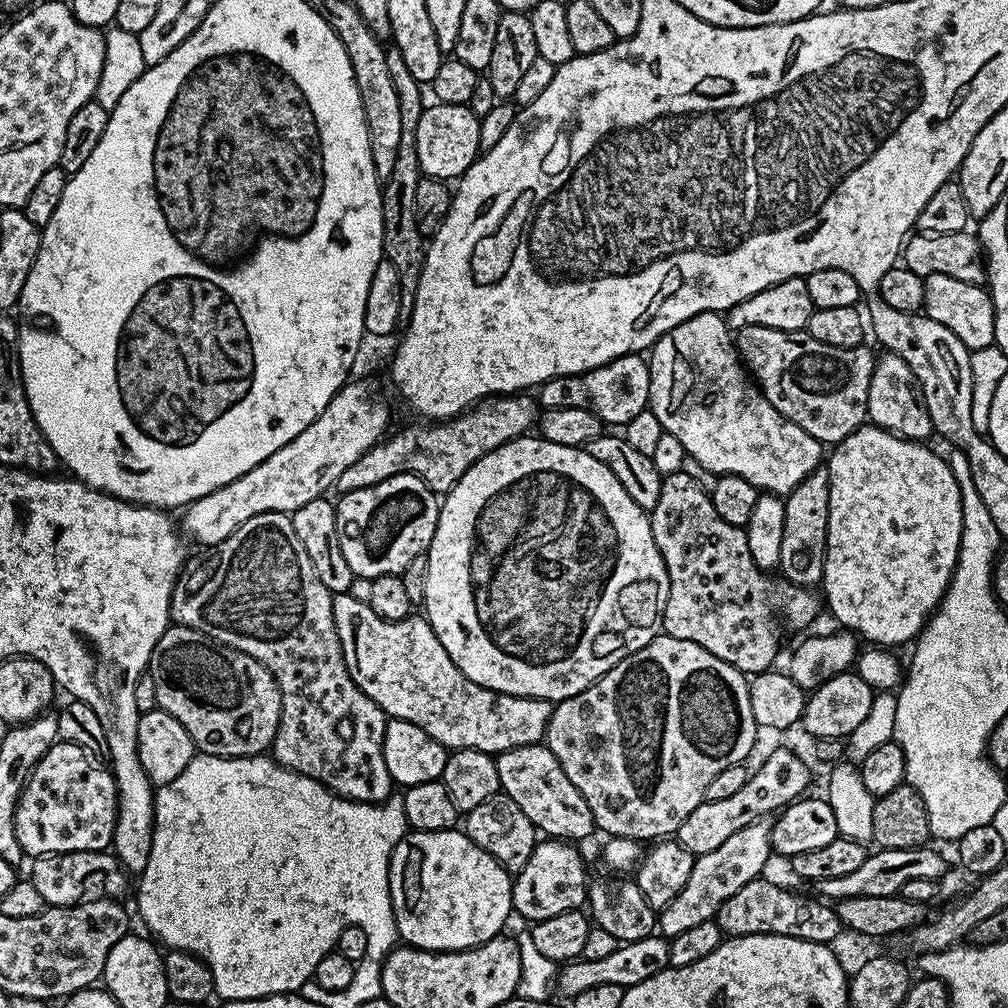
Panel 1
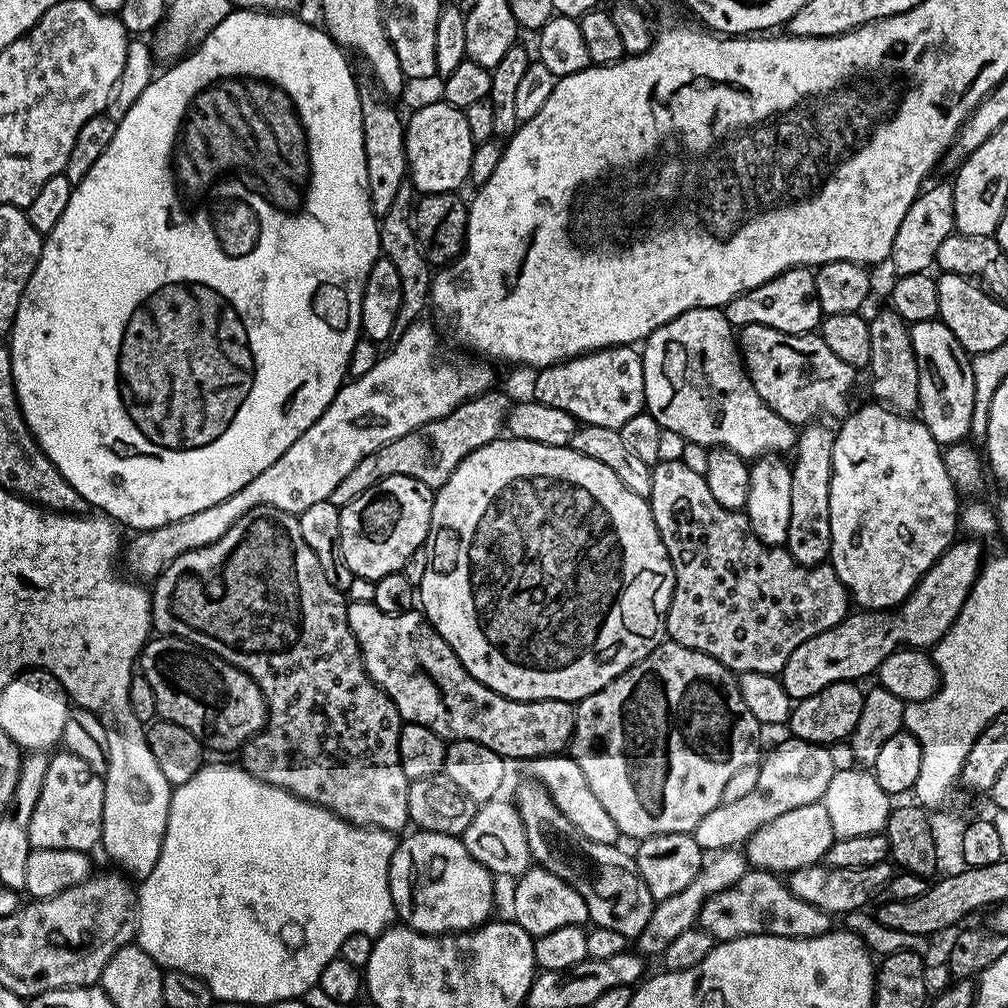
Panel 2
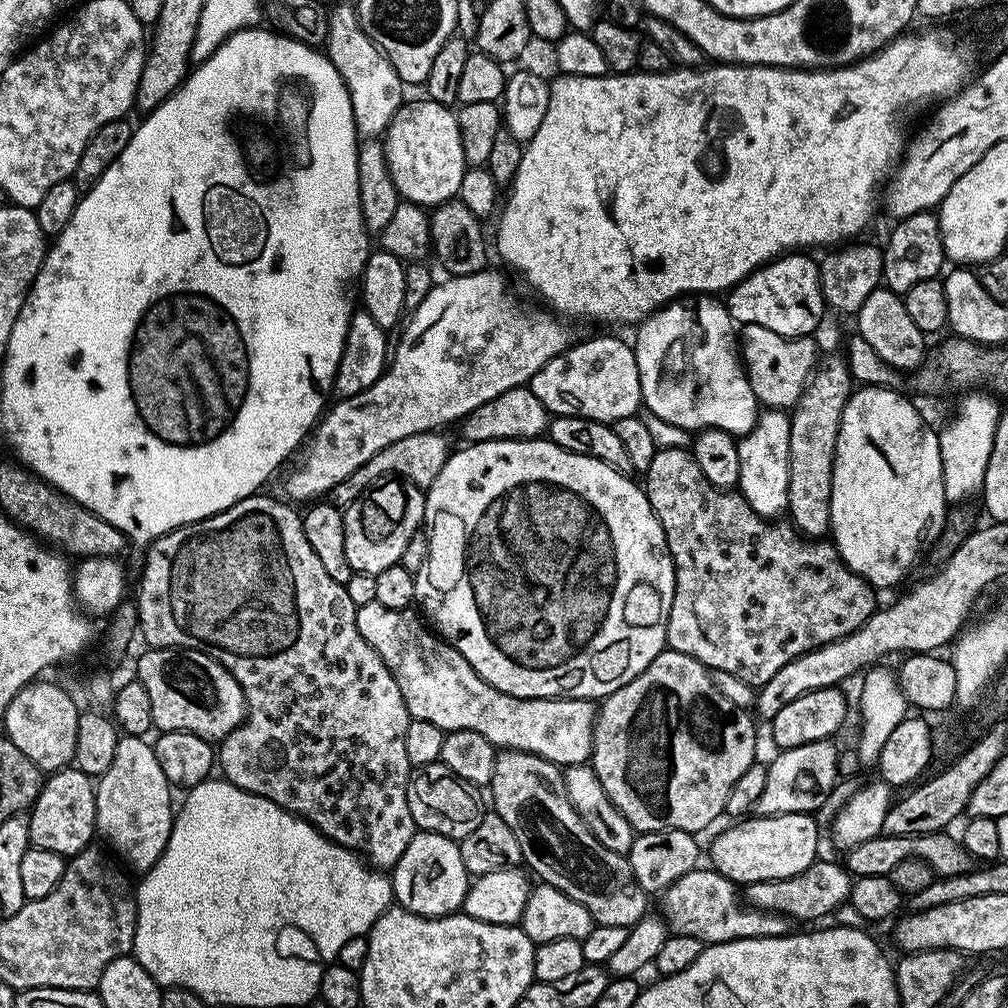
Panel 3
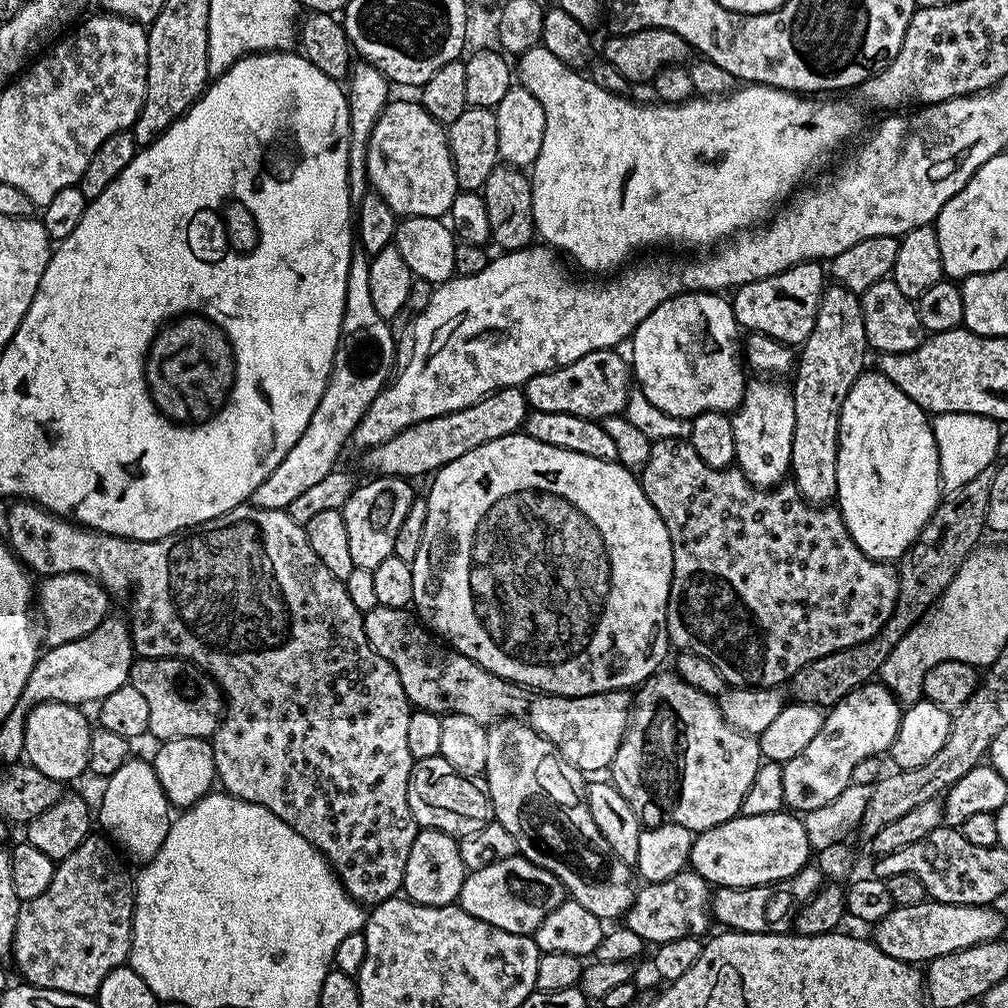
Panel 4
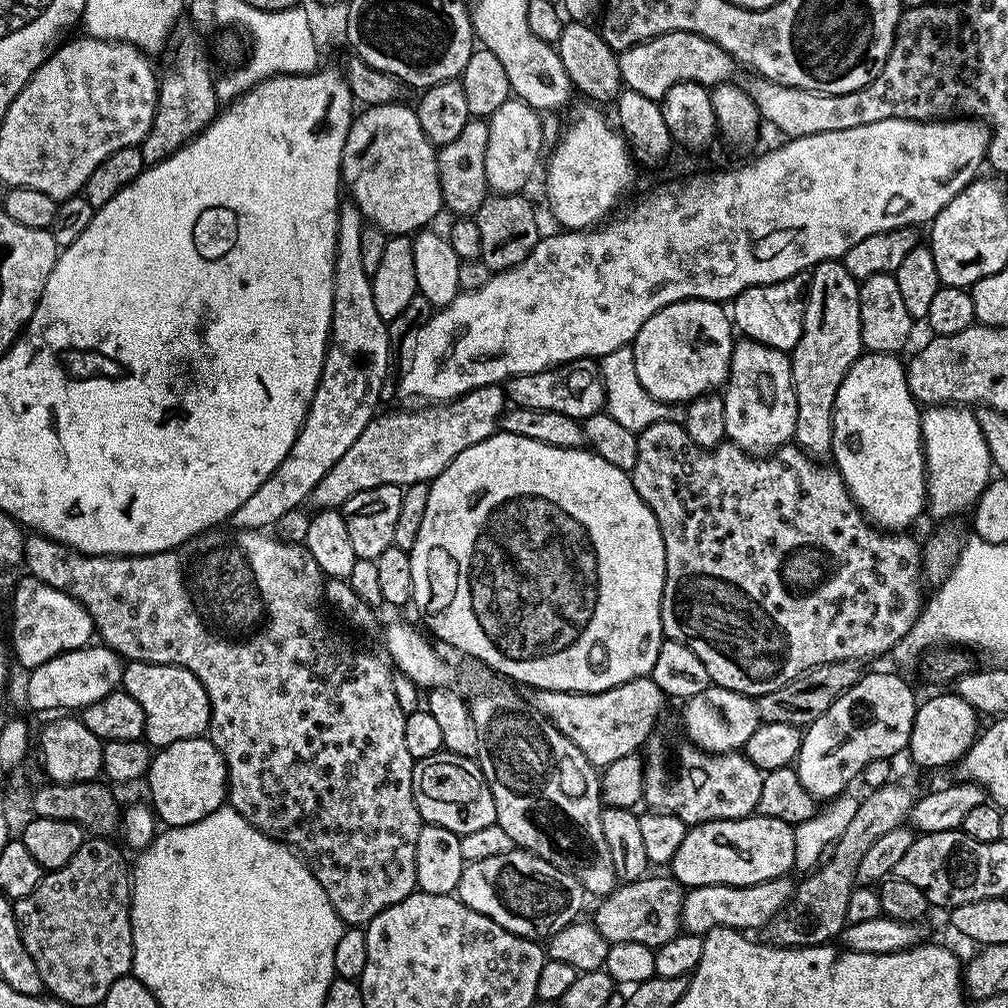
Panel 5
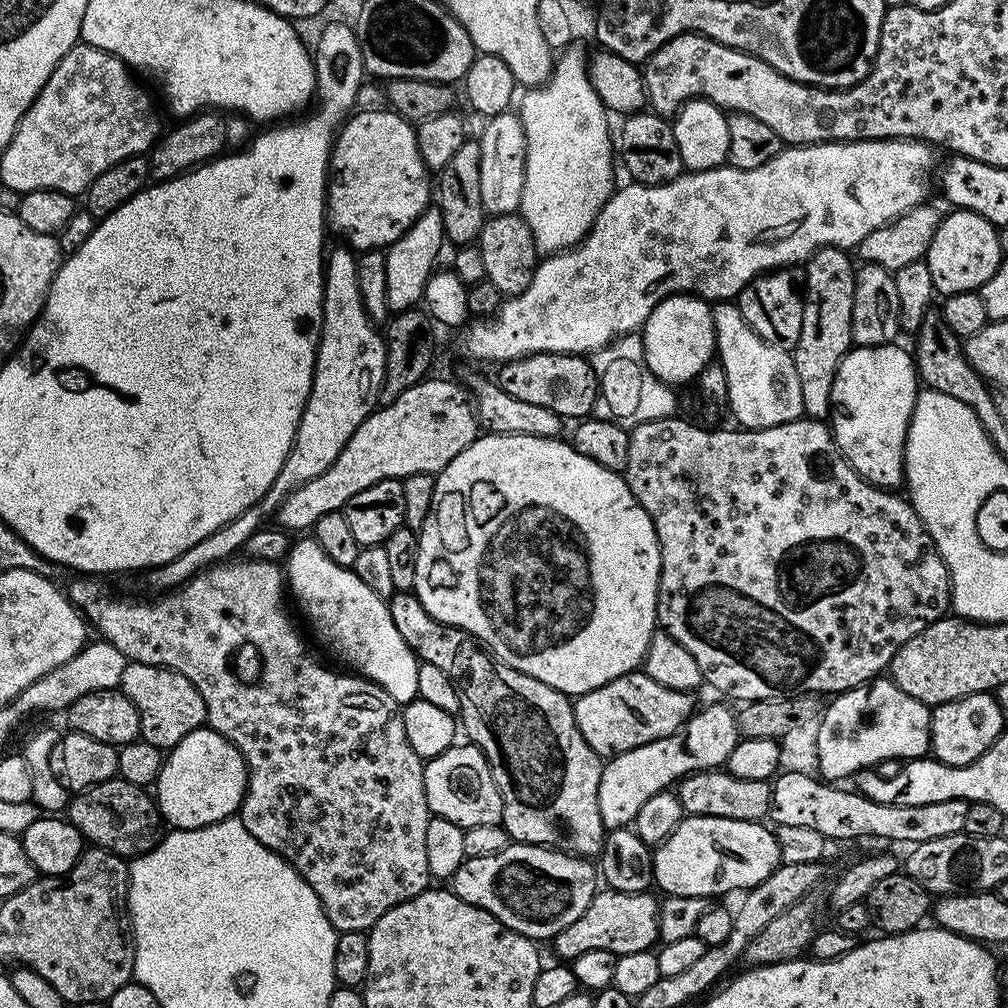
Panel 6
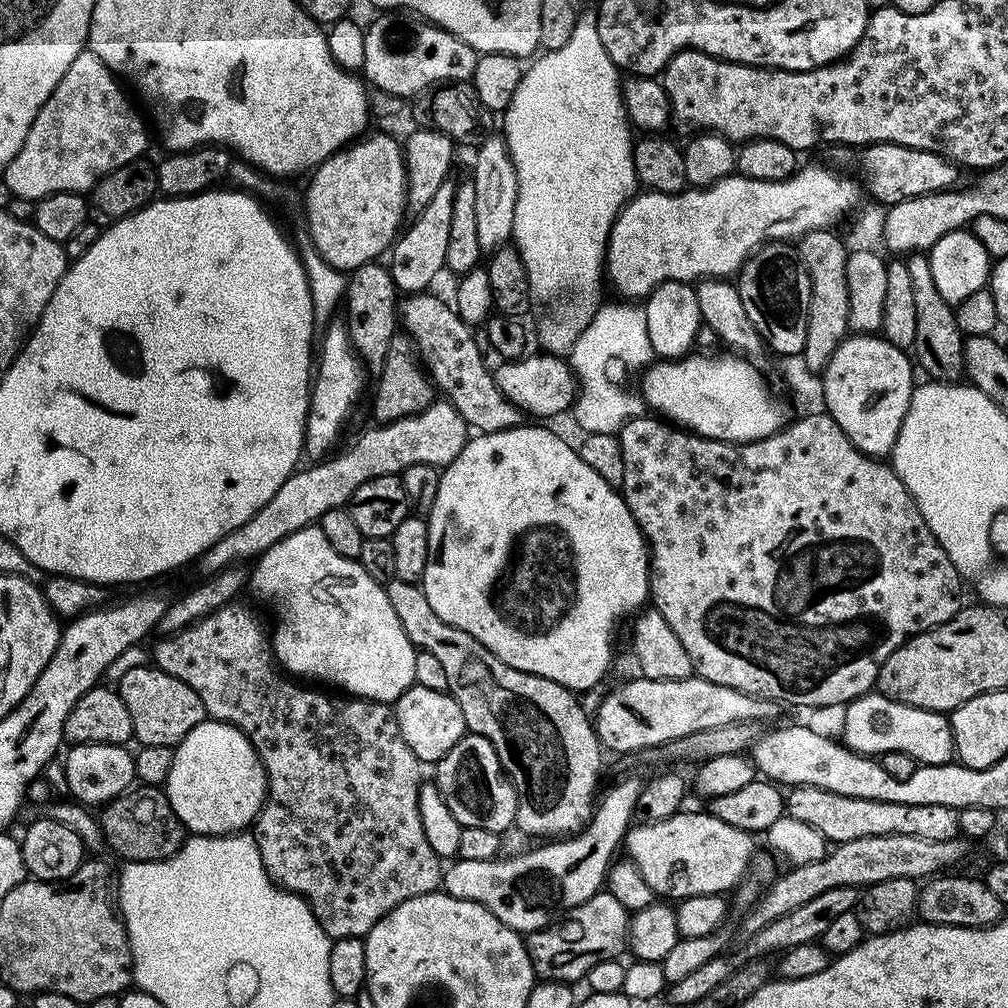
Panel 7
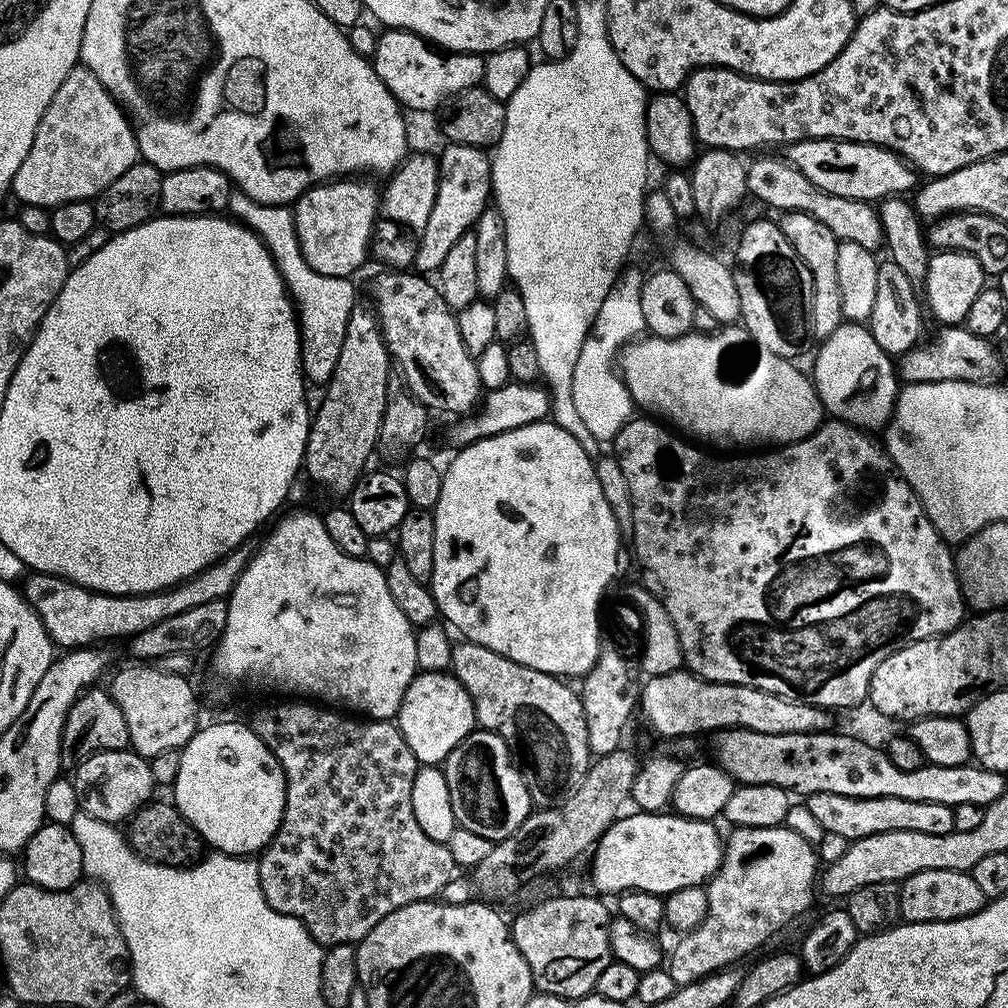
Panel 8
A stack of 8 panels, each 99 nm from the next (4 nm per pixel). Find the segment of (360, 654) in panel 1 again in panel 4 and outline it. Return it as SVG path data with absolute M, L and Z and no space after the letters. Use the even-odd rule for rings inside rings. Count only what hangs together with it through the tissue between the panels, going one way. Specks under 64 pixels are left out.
M379 607L365 612L364 629L370 646L378 650L378 654L382 654L382 658L386 658L394 666L402 682L402 690L406 690L409 705L437 714L450 712L466 714L466 718L474 718L474 722L485 726L501 718L522 720L542 738L550 741L566 758L566 762L573 764L579 772L591 774L591 772L600 772L603 768L604 771L611 769L614 754L624 741L625 734L628 733L628 721L634 703L631 691L599 692L589 696L554 696L525 688L523 684L511 684L509 680L495 676L457 652L455 648L441 642L411 611L403 608Z

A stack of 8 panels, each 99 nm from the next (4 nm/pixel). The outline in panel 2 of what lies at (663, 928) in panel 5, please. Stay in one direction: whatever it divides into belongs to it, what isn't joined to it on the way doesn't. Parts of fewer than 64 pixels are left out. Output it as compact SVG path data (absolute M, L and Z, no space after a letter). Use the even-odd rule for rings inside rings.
M749 870L734 885L706 900L700 907L699 927L704 928L716 942L742 940L746 936L781 936L782 938L814 938L833 931L833 917L827 912L794 898L787 883L777 873Z

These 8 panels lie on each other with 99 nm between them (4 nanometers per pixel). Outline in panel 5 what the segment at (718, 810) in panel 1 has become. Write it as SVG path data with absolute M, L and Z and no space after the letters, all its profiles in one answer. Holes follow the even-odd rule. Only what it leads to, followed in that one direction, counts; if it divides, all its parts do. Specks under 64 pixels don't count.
M868 672L861 675L856 685L850 686L821 717L803 729L800 737L800 752L794 761L794 767L802 786L817 801L826 802L839 797L852 779L861 775L864 767L875 759L892 760L908 746L910 730L918 707L918 696L900 676L892 672Z

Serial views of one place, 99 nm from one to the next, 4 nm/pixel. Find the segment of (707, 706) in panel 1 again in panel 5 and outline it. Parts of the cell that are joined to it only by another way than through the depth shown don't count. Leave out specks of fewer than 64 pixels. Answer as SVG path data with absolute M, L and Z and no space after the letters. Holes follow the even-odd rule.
M664 728L652 733L648 743L642 749L644 759L644 794L643 803L651 811L665 812L678 818L689 826L705 824L711 820L743 820L753 815L758 806L758 797L762 794L764 773L754 762L750 762L743 751L702 752L691 740L682 735L681 729Z

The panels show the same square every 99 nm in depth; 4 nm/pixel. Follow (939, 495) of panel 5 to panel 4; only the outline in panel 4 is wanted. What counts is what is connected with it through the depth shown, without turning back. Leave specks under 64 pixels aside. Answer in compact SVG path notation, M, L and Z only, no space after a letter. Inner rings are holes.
M941 412L931 421L931 426L940 455L940 483L945 493L959 491L997 459L996 448L1002 428L989 416L975 416L969 412Z

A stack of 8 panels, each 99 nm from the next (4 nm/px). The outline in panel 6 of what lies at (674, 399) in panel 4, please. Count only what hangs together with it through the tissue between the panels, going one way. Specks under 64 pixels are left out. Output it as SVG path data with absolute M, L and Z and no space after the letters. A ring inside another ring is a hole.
M691 294L668 296L646 318L642 337L646 366L662 383L677 386L695 381L716 356L712 304Z

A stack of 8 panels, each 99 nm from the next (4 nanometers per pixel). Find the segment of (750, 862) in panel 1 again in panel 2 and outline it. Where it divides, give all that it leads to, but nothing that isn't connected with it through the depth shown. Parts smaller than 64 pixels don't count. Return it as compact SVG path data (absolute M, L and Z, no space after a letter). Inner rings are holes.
M726 848L722 852L715 853L711 858L705 859L700 873L696 875L694 882L690 882L690 886L686 886L686 890L678 894L670 894L670 898L659 901L653 907L650 922L646 922L646 930L642 930L638 938L639 951L648 958L663 957L666 946L670 946L670 942L674 942L674 938L678 938L682 930L690 930L697 923L700 907L704 902L726 888L733 888L749 868L745 853L736 848Z

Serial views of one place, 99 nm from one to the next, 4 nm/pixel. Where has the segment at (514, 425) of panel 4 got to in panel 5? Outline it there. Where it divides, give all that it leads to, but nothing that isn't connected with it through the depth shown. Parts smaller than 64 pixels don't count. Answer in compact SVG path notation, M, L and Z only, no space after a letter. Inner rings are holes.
M487 384L470 390L457 400L412 406L409 412L377 414L366 430L354 438L354 446L350 446L350 450L330 466L326 478L314 486L311 507L343 509L344 503L354 498L354 494L374 490L374 486L431 482L462 454L462 450L470 450L470 446L478 446L478 442L486 442L486 438L496 435L505 411L505 389L498 384Z

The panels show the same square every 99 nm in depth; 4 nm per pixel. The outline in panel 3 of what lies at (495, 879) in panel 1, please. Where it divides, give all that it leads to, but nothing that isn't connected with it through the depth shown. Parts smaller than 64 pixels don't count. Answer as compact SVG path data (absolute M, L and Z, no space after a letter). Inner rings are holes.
M423 830L406 846L406 854L391 869L392 895L399 907L419 916L451 916L459 913L468 893L470 874L462 862L459 843L448 836Z

